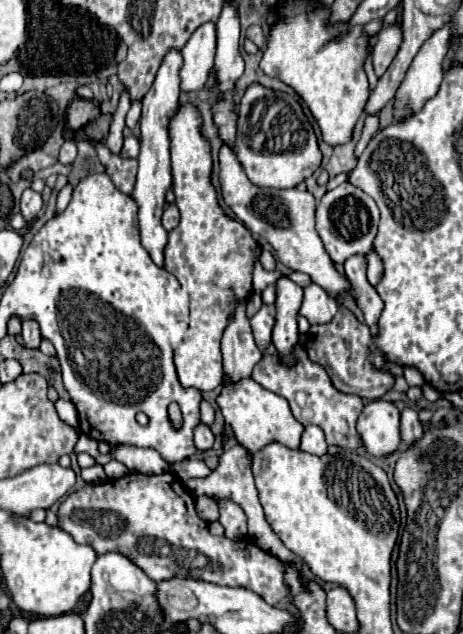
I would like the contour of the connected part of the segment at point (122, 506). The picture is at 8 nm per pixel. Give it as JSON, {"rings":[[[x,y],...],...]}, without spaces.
{"rings":[[[134,472],[104,484],[86,484],[60,504],[58,520],[60,528],[78,544],[92,546],[96,554],[118,552],[142,568],[154,582],[194,578],[218,586],[242,586],[272,606],[290,596],[290,588],[284,582],[286,568],[280,560],[260,550],[248,538],[234,542],[226,536],[212,536],[208,522],[194,508],[194,498],[170,472],[158,476]]]}

